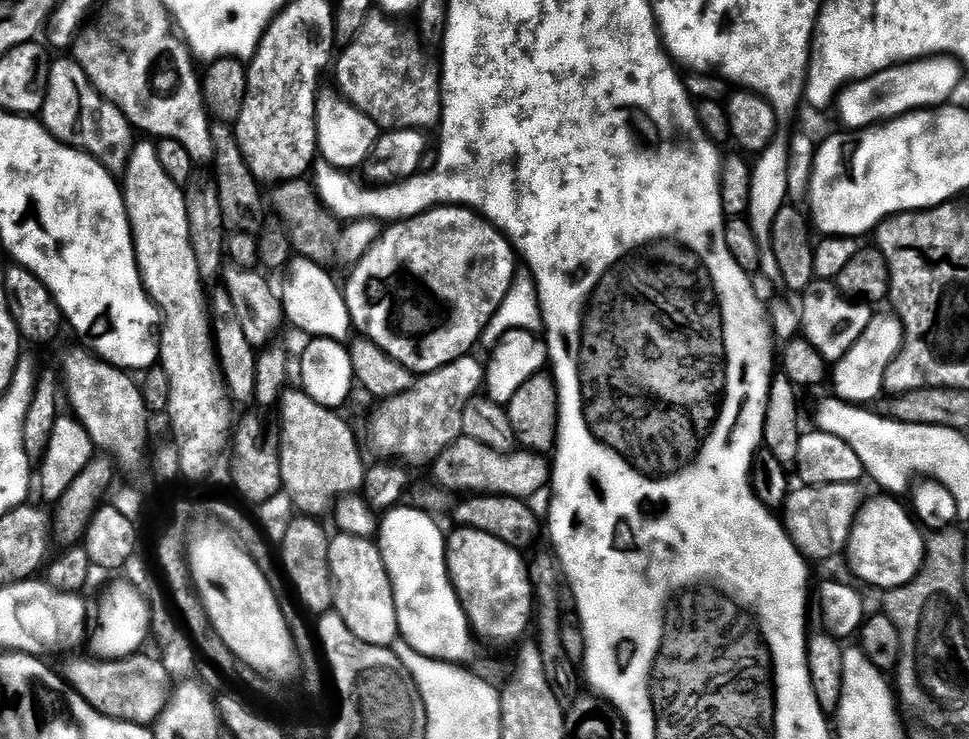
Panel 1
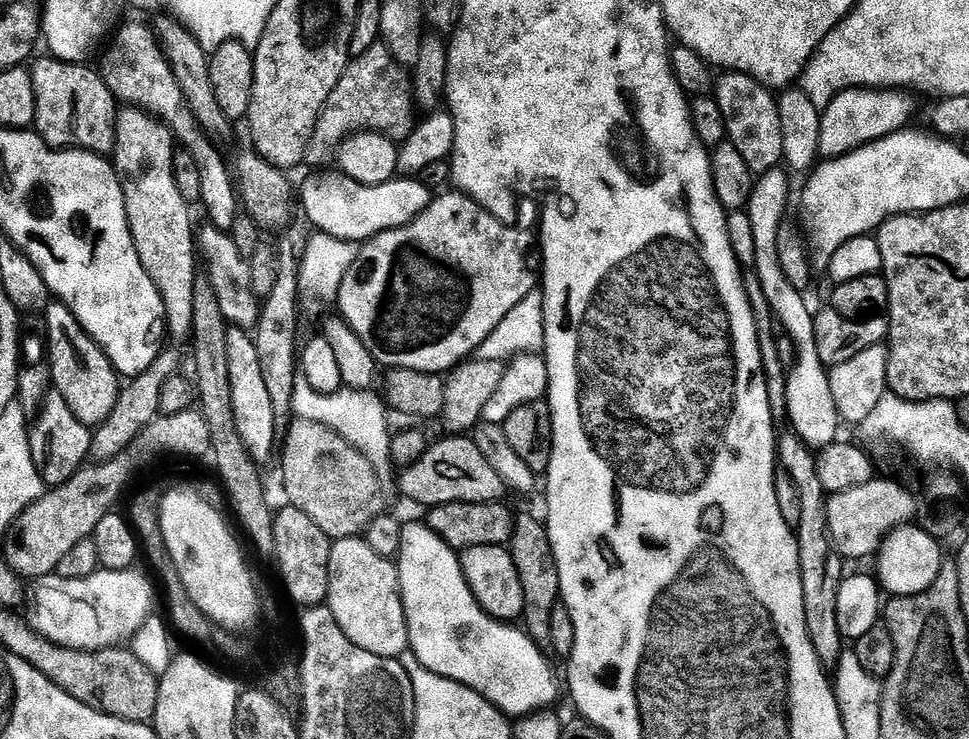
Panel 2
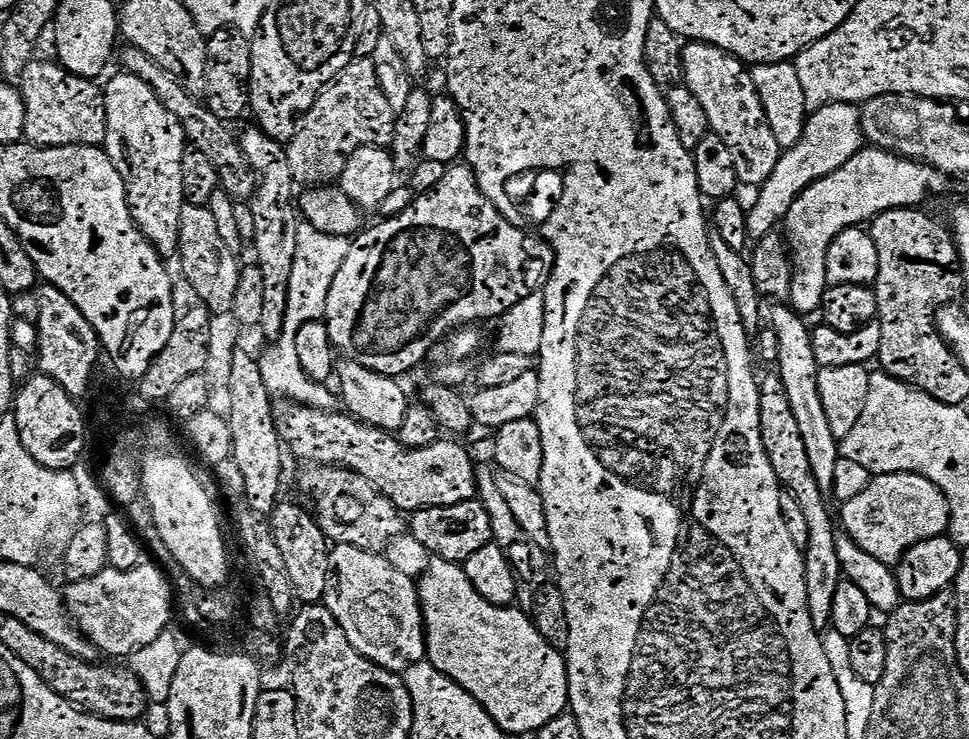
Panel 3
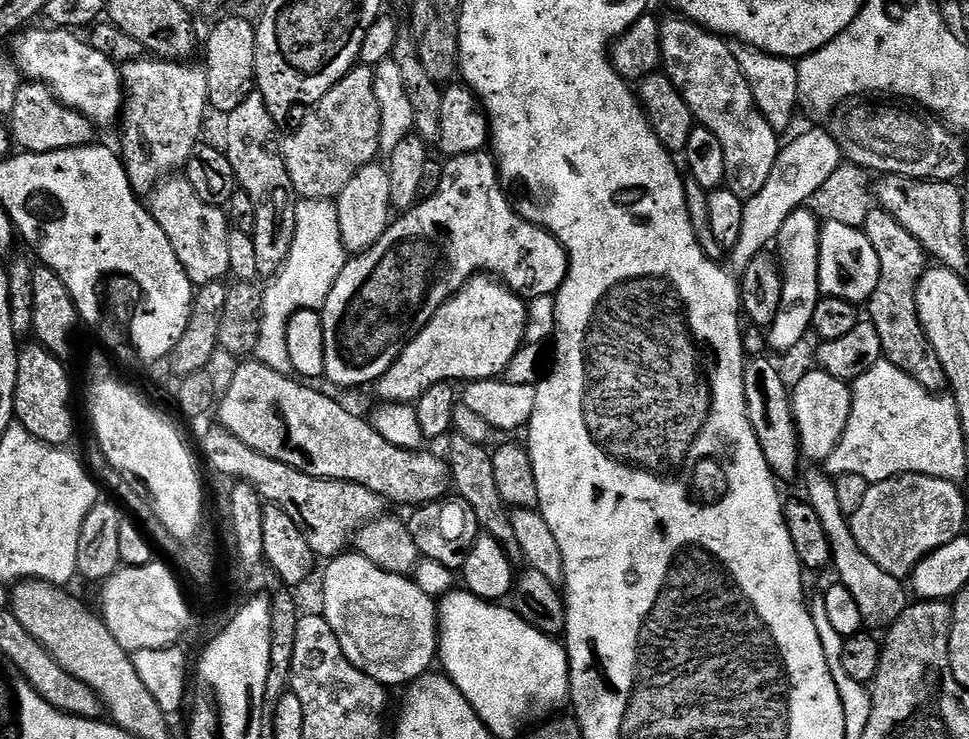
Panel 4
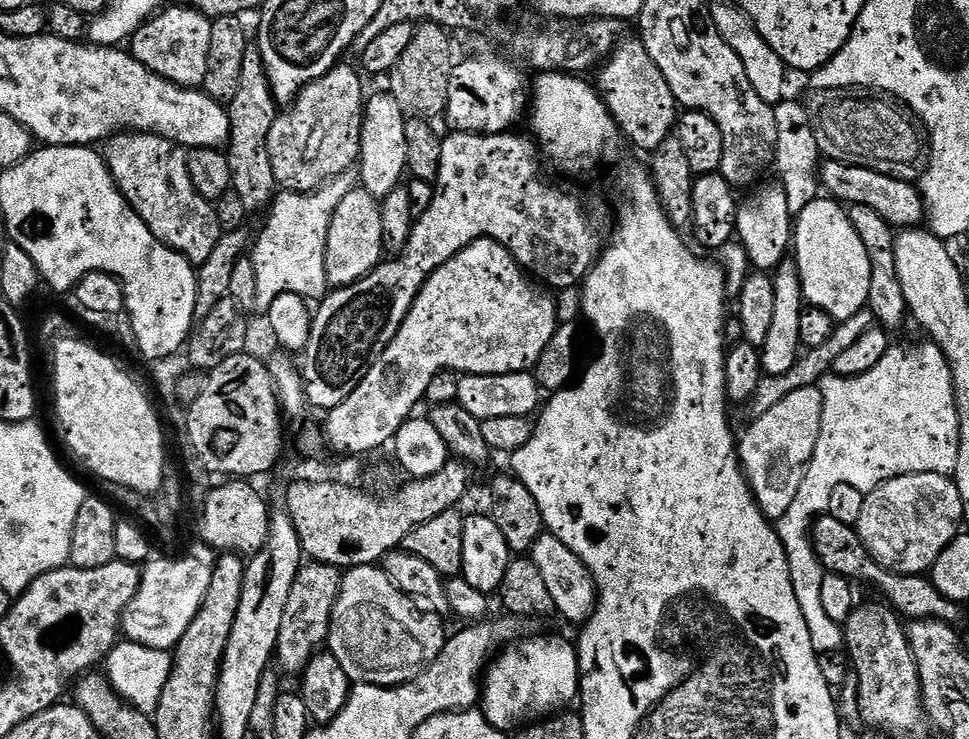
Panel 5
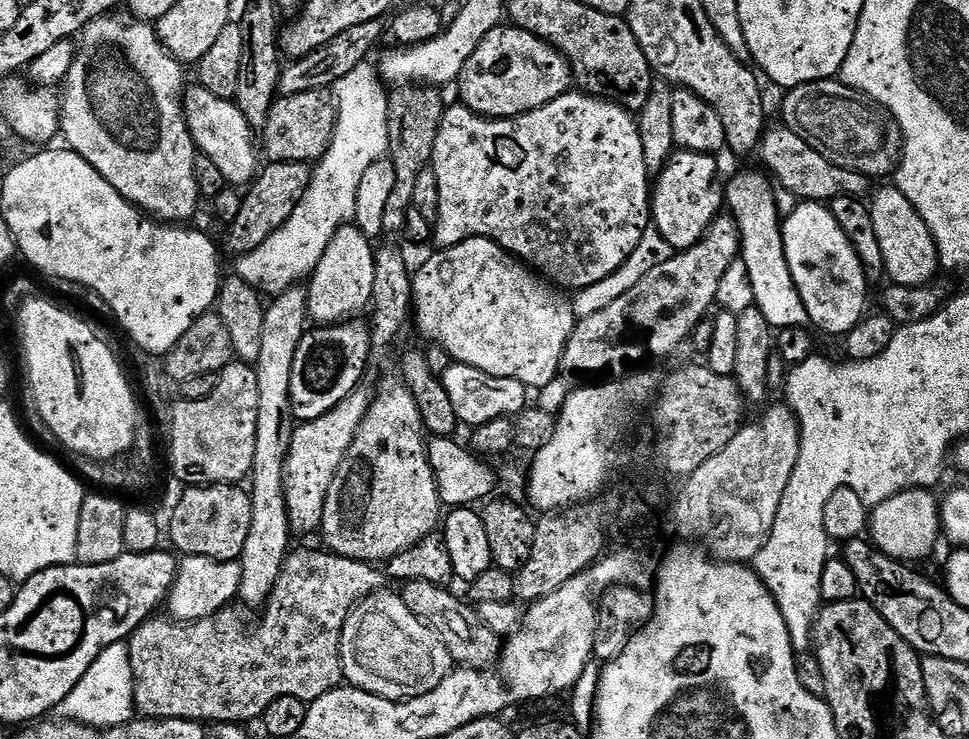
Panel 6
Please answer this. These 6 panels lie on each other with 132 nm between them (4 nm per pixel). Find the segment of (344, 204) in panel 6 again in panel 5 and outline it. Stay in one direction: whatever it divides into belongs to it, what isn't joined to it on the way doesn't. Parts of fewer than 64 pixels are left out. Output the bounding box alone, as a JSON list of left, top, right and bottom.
[250,174,354,310]

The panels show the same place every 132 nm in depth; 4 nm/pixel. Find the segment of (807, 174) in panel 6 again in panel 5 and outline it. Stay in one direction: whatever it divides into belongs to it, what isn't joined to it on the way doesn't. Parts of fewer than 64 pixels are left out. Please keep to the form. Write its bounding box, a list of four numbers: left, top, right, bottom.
[819,159,926,230]

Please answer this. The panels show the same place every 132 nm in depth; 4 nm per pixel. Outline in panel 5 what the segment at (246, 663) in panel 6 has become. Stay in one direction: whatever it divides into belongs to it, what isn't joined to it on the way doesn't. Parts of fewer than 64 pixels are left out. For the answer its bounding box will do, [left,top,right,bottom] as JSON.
[274,562,341,673]

